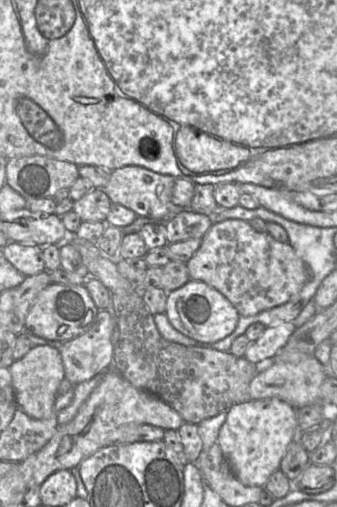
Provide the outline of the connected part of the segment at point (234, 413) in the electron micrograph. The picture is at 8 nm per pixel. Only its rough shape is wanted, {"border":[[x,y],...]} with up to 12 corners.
{"border":[[279,398],[232,406],[217,443],[242,484],[264,487],[298,440]]}

